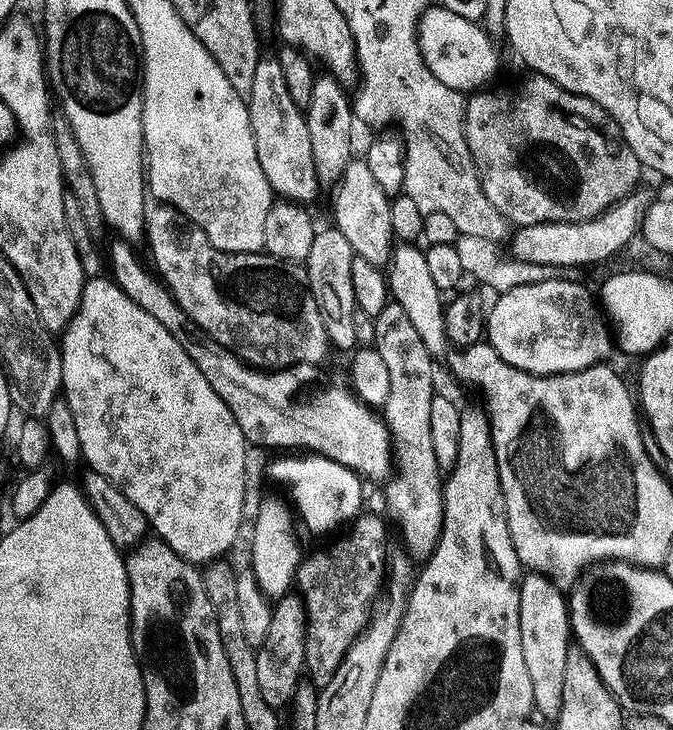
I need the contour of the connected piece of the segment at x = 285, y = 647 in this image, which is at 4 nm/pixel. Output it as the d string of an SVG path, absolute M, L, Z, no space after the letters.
M289 594L275 605L270 634L263 647L257 651L262 695L272 708L287 709L293 701L307 667L307 649L307 605L301 595Z

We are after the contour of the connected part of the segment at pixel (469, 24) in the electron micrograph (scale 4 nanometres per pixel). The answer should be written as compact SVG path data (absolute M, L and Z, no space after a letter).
M436 6L429 7L420 18L420 53L430 74L434 74L434 78L438 78L442 86L450 86L450 90L461 94L475 94L487 89L491 85L488 83L500 72L500 52L496 49L497 41L493 39L487 28L477 21L476 24L472 20L467 20L460 12L451 12L448 8L436 8Z

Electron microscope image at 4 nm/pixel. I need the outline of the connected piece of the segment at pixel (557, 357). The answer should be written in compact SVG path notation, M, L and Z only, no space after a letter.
M553 278L501 295L486 318L489 344L508 365L535 376L560 376L611 361L616 346L595 297L580 284Z

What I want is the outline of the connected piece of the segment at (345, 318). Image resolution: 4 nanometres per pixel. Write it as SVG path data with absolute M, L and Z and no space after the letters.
M328 226L328 229L321 229L317 233L313 249L310 250L310 258L304 265L308 269L311 292L322 310L328 337L337 351L339 349L353 351L357 347L354 332L354 312L357 309L357 299L354 295L351 277L354 256L355 252L349 239L343 237L342 232L334 226Z

